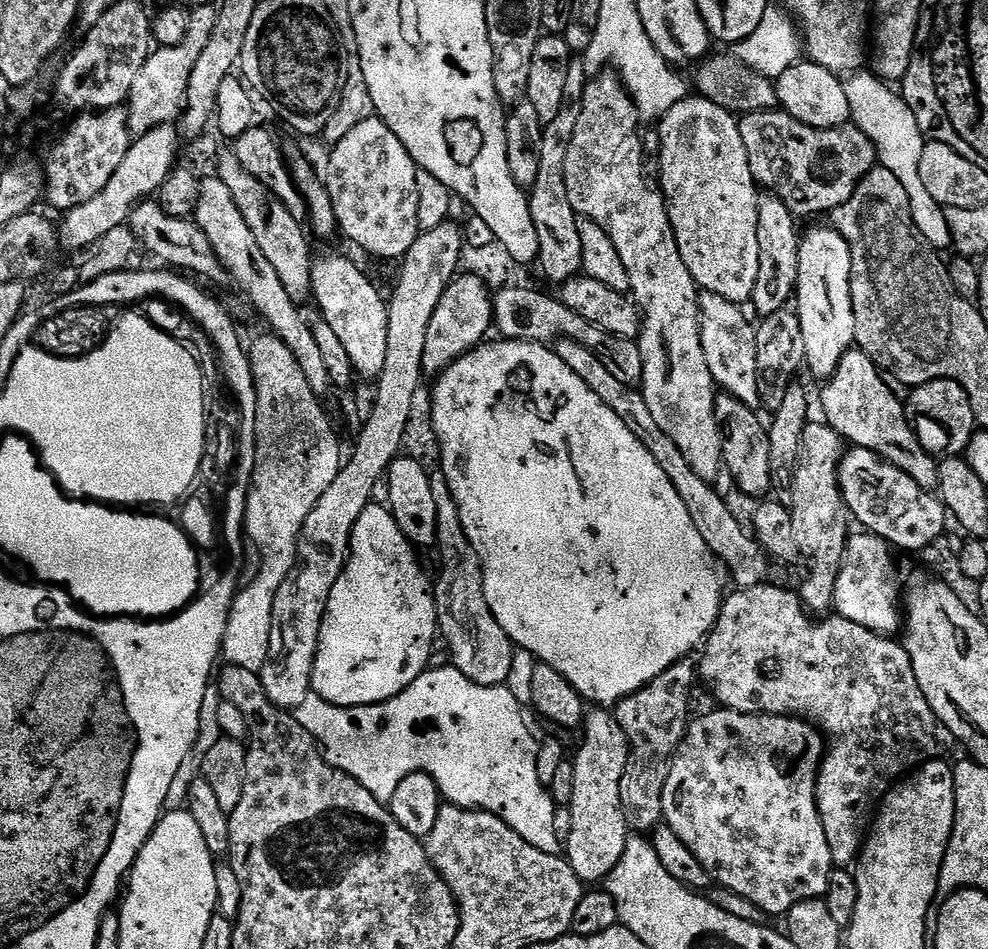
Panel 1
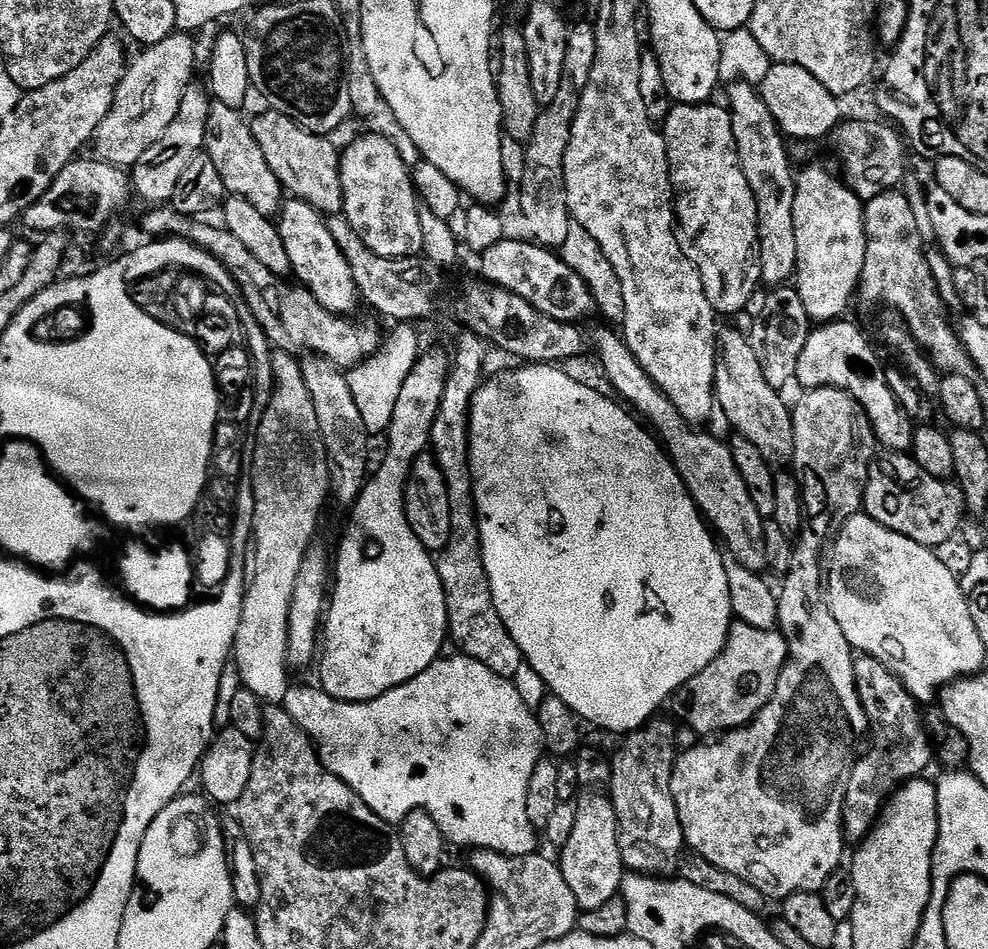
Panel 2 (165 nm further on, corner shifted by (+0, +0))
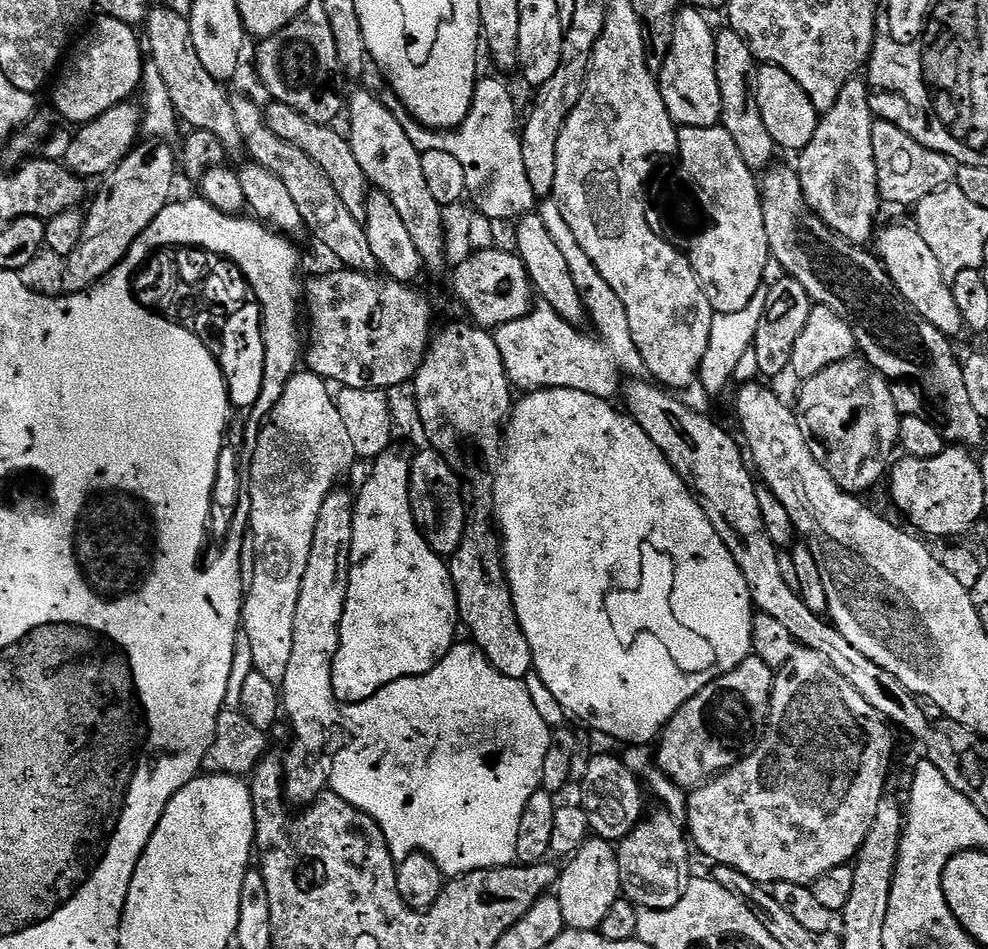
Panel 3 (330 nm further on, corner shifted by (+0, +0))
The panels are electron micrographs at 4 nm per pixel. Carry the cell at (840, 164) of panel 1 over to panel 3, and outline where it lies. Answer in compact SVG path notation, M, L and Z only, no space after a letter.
M877 119L872 125L874 138L874 162L881 201L888 204L908 204L915 206L926 194L934 194L934 190L947 188L956 178L956 161L946 154L938 154L926 146L922 146L910 134L906 134L898 126L888 120Z

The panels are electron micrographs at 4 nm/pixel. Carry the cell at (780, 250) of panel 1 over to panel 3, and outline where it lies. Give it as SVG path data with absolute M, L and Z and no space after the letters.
M724 26L724 29L716 32L714 70L718 74L718 90L722 94L720 124L730 134L730 138L734 138L734 146L738 146L738 154L742 154L746 166L753 170L764 170L775 161L772 159L778 155L778 149L774 138L770 138L770 130L766 130L766 122L762 122L762 110L758 110L754 91L757 67L758 61L742 34L730 26Z

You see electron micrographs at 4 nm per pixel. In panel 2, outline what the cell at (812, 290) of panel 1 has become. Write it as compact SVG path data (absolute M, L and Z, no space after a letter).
M808 168L796 178L794 194L794 230L798 238L798 262L794 287L806 306L808 319L813 322L831 322L841 319L860 287L860 275L866 262L865 205L839 175L824 168Z

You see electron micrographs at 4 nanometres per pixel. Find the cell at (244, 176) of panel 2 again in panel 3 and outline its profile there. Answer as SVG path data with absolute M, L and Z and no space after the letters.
M153 7L148 13L147 28L146 48L150 53L151 67L159 72L162 82L166 82L166 90L170 90L170 102L174 102L177 117L183 123L185 120L189 129L214 134L214 138L222 142L225 153L243 153L244 143L238 122L234 119L232 96L221 81L210 78L209 72L203 68L198 50L194 50L194 38L190 34L187 16L178 14L172 8Z

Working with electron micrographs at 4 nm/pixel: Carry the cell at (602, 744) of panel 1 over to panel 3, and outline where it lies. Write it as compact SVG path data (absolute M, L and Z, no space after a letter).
M589 838L584 845L575 852L567 861L565 868L561 867L558 879L554 885L554 895L558 906L562 906L562 918L565 929L574 932L594 932L600 927L600 923L609 912L610 906L614 906L616 900L621 899L620 867L616 857L616 848L613 841L599 838Z

